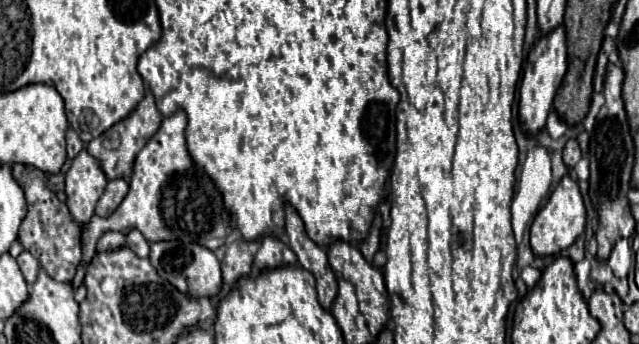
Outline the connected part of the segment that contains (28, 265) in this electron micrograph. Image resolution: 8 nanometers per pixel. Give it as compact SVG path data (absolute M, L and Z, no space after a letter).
M22 251L16 261L18 261L18 267L20 267L26 283L32 285L36 281L36 275L38 275L38 261L28 251Z

